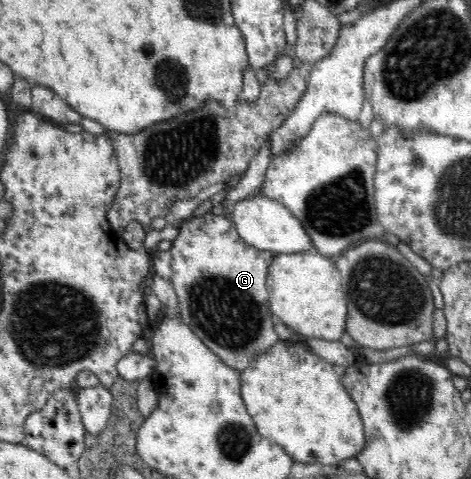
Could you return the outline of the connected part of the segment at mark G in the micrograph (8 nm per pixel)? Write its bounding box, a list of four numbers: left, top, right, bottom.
[152,207,278,371]

